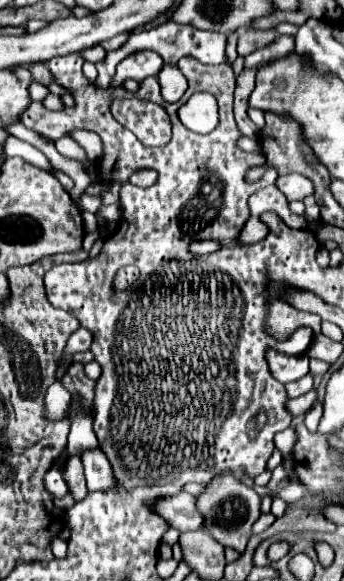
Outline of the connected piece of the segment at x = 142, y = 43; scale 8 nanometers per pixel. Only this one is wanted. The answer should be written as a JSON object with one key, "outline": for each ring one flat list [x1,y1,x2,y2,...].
{"outline":[[165,22,165,24,161,24,157,28,151,28,151,30,141,30,137,34,131,34,123,48,119,48,115,52,109,52,107,58,97,64,99,76,97,76,95,84,99,88,107,88,111,78,113,78,113,74,115,74,115,66,123,58,127,58,129,54,133,54,137,50,141,50,141,52,143,50,153,50,153,52,157,52,165,60,165,64,177,64,183,56,193,56,201,64,223,64,225,62,225,38,227,38,225,34,205,32,205,30,197,30,193,26,183,26,183,24,175,24,175,22]]}

